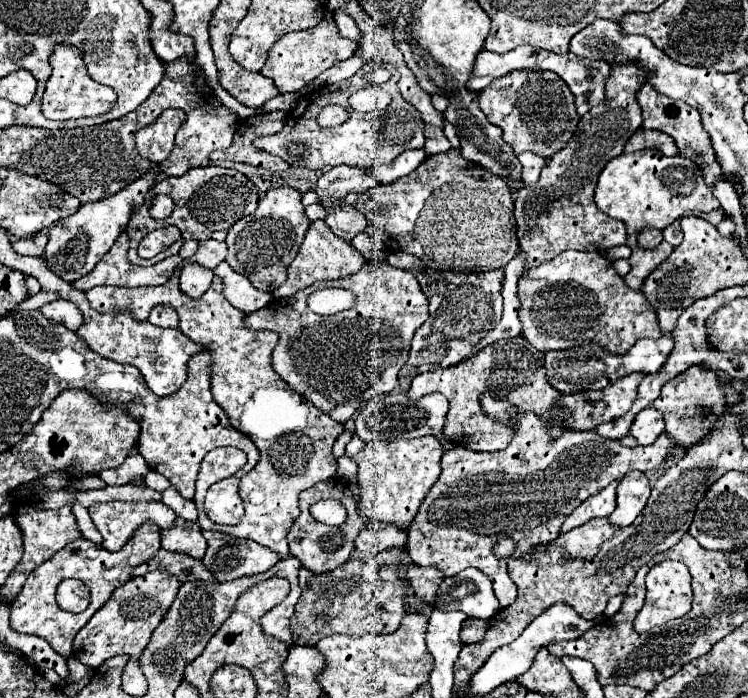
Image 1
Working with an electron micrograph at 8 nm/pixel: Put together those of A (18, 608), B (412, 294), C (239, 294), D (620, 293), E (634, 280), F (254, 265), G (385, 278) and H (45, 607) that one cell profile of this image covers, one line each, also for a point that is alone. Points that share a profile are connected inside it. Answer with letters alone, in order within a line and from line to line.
A H
B G
C
D
E
F

